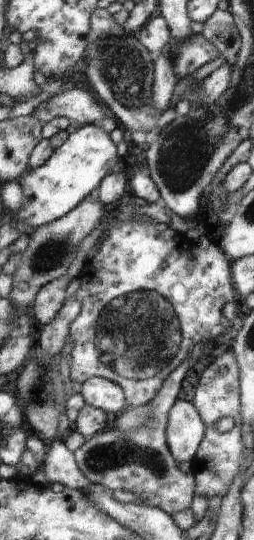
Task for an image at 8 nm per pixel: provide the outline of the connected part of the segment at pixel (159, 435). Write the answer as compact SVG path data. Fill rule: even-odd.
M189 354L186 363L181 363L170 373L161 392L153 402L147 404L150 417L144 425L128 431L118 431L116 428L104 430L90 437L78 450L72 451L78 469L86 479L91 481L96 477L106 488L130 491L136 495L136 504L162 509L170 516L178 511L191 510L196 489L194 475L180 471L168 450L165 435L168 413L179 399L182 382L190 369L190 357Z

